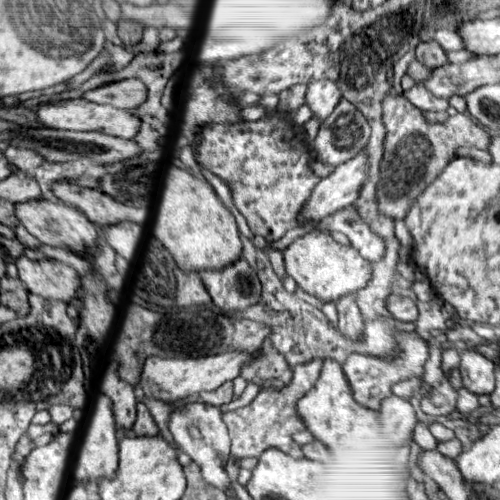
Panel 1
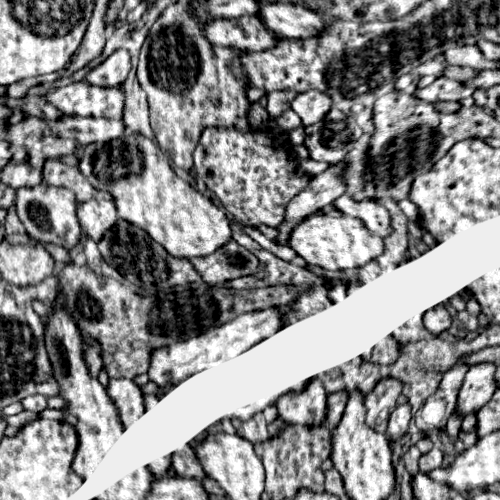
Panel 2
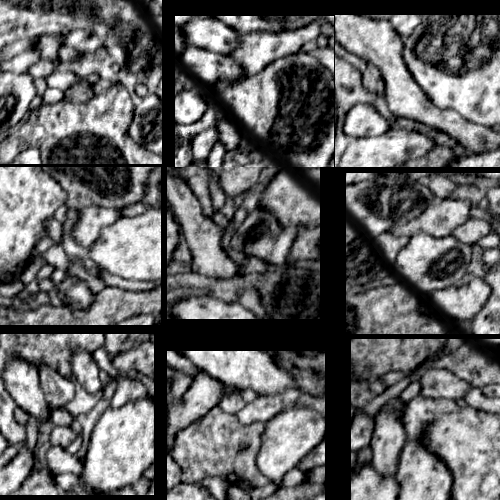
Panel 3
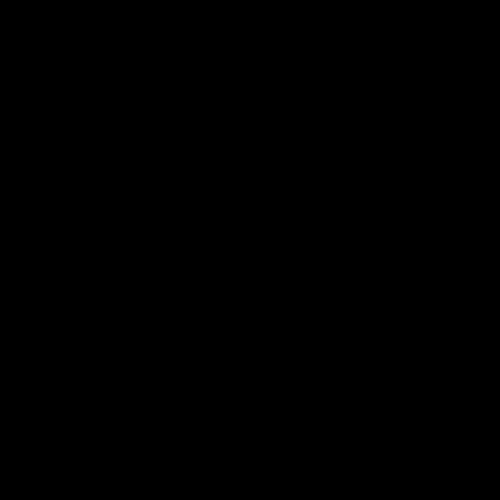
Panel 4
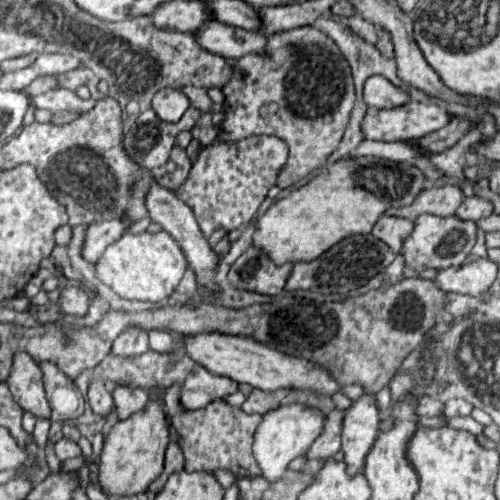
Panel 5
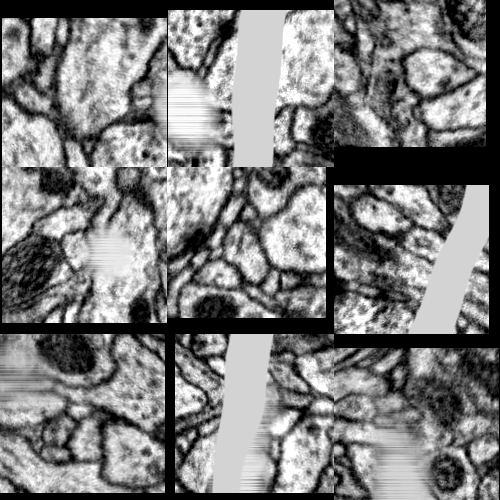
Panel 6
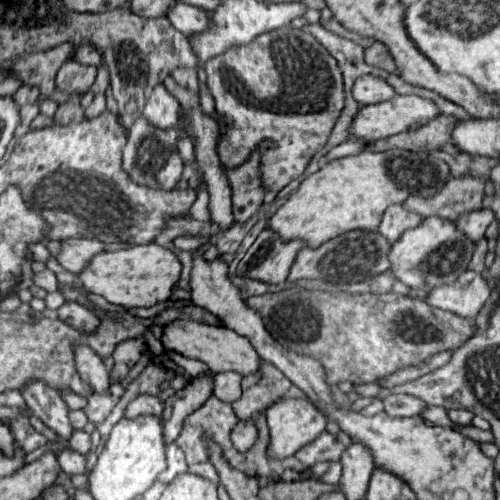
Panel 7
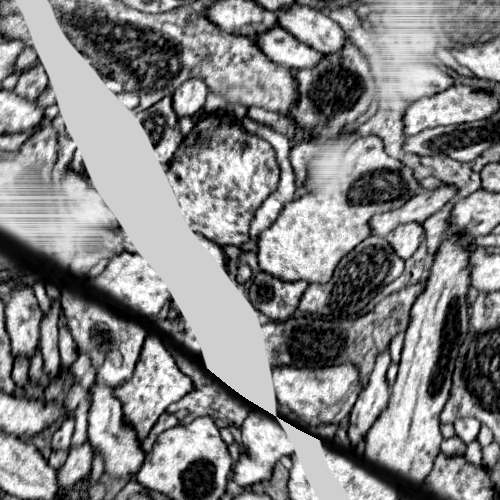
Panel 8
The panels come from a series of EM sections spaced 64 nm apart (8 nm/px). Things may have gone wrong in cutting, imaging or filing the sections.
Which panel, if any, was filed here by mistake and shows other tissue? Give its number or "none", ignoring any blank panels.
none

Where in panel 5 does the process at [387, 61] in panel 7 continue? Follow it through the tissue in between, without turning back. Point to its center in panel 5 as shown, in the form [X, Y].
[384, 46]

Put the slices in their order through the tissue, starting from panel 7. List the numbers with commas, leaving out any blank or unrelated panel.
7, 3, 5, 2, 1, 8, 6

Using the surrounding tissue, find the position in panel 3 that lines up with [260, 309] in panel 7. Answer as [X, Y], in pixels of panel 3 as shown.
[265, 285]

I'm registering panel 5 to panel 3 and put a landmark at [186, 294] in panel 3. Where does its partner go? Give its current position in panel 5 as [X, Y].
[184, 325]

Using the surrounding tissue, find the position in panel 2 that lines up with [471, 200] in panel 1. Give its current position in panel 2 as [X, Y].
[466, 172]

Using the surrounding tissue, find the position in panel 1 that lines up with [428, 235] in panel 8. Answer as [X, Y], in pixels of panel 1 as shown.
[108, 243]

